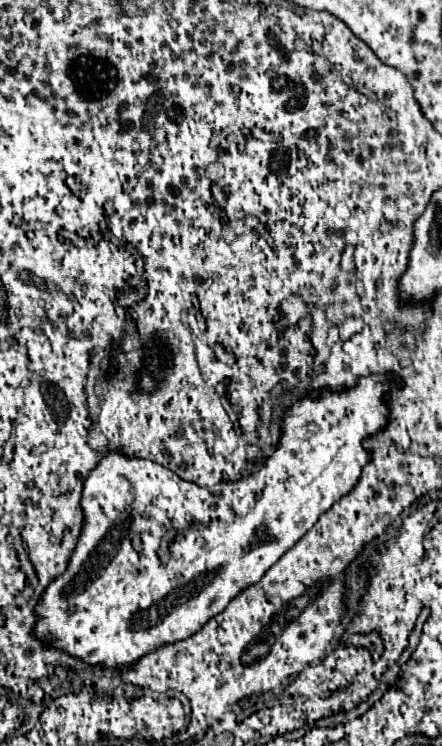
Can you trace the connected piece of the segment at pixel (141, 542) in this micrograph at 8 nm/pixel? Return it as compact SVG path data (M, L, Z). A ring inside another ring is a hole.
M390 372L384 374L368 374L368 376L360 376L358 382L350 388L344 390L330 390L330 388L320 388L320 390L312 390L308 392L304 398L300 398L298 402L294 402L290 406L290 410L284 410L280 414L278 426L280 426L280 442L278 448L264 460L264 464L260 466L258 472L250 474L250 476L242 476L240 480L234 482L218 482L216 490L208 490L204 486L198 486L194 482L182 480L178 474L174 474L170 468L152 462L148 458L130 458L120 450L110 450L106 452L100 462L96 464L96 468L92 468L92 472L88 474L88 478L84 480L84 490L82 490L82 512L84 512L84 522L82 522L82 532L78 536L76 548L72 552L72 556L68 558L68 568L56 576L48 588L42 592L38 604L34 606L34 614L36 614L36 622L34 622L34 636L48 648L56 648L72 658L82 660L84 664L90 666L98 666L98 668L128 668L134 666L142 656L146 656L148 652L154 652L166 644L174 644L180 640L186 640L190 636L194 636L196 632L202 630L202 626L214 618L216 614L224 612L224 608L230 604L230 600L234 600L242 590L246 590L248 586L254 586L262 580L262 576L306 534L312 530L312 526L318 522L318 518L328 512L334 502L338 502L340 498L344 498L346 494L350 494L360 476L362 476L362 468L372 460L372 450L362 446L362 440L376 436L378 432L382 432L388 422L390 422L390 408L388 402L384 398L384 394L396 390L404 386L402 378L396 378Z

